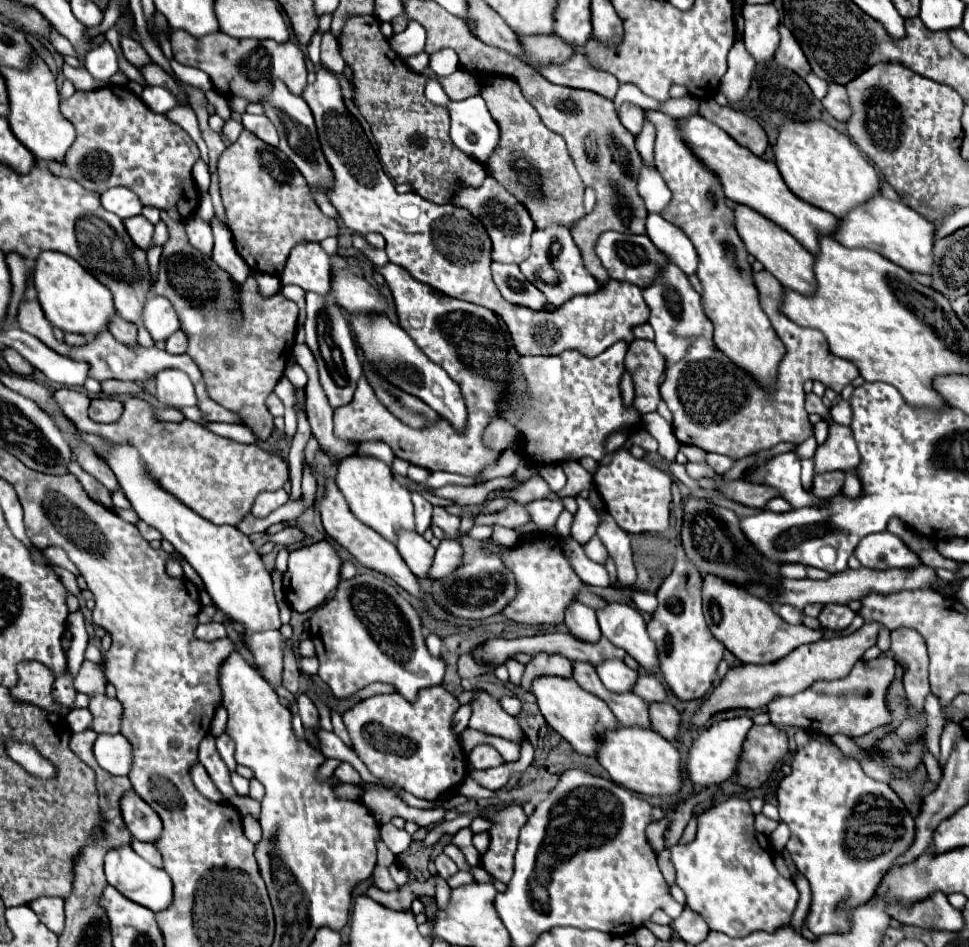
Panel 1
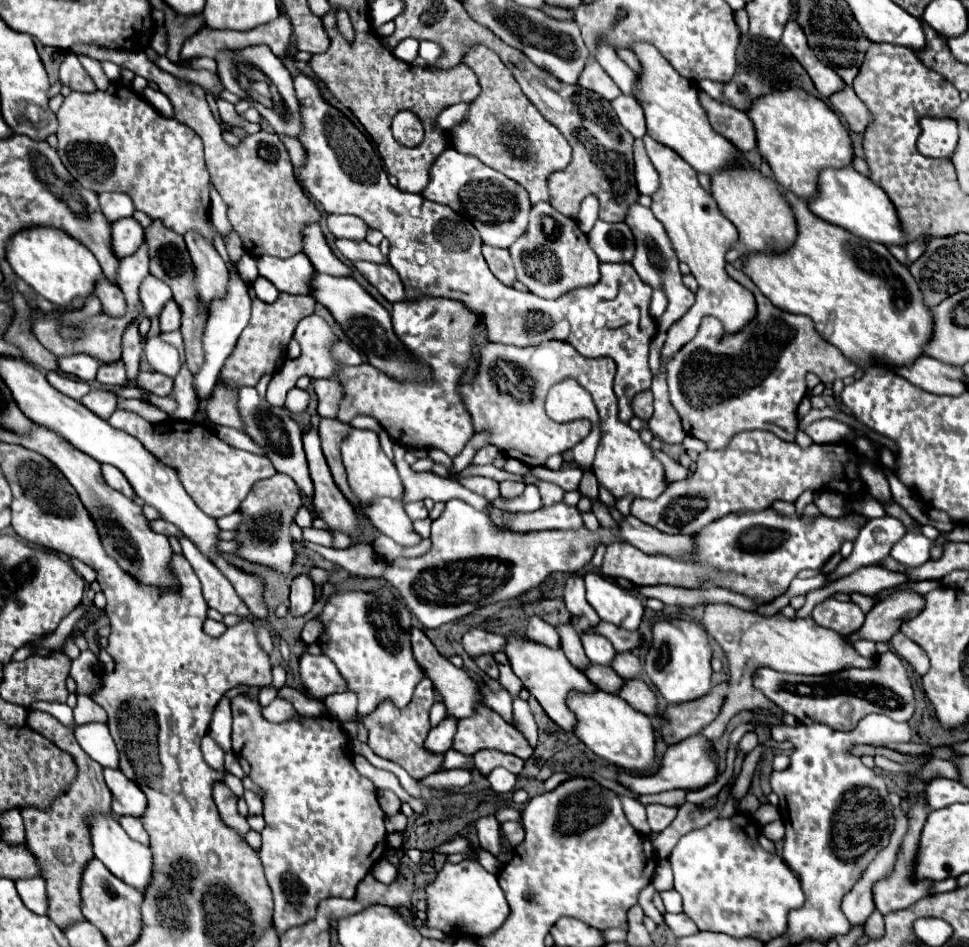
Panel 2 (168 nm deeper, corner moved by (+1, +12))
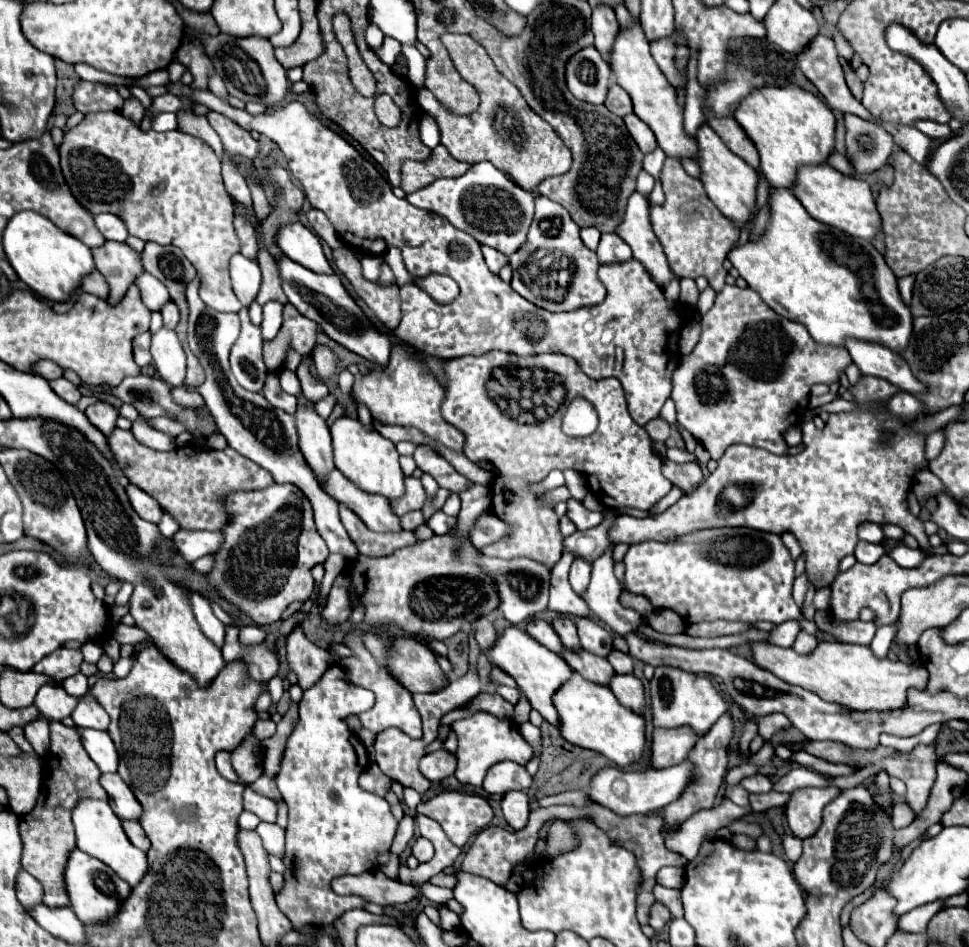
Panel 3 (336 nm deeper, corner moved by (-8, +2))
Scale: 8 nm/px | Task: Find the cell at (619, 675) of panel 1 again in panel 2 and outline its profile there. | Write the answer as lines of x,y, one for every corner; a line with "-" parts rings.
583,632
581,634
581,640
583,640
585,654
587,654
587,658
593,664
611,666
611,662
615,660
617,652
615,652
615,648
611,648
611,644
609,644
607,638
603,638
599,634
593,634
593,632

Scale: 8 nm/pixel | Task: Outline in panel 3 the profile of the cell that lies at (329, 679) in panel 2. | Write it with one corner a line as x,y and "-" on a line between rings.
332,664
322,678
304,692
298,704
300,720
288,738
286,752
282,758
282,770
276,776
278,790
288,806
288,828
286,828
286,854
282,862
286,864
284,890
276,896
276,904
290,918
294,928
320,928
332,924
346,910
362,908
366,902
358,896
338,896
330,888
330,880
344,874
362,874
366,870
376,870
376,856
388,852
396,834
396,818
390,812
390,804
358,786
360,774
368,768
368,752
360,738
348,728
348,716
358,716
374,706
374,694
366,688
356,686
344,678
342,666

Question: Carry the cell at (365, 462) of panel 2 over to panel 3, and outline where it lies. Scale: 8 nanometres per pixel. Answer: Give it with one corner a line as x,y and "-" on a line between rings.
342,416
330,426
334,446
334,466
352,480
358,488
380,494
386,498
400,498
404,494
404,474
398,464
398,452
394,442
380,436
376,430
364,426
358,418

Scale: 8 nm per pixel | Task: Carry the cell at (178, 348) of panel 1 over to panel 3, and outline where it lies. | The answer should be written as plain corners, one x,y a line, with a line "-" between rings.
174,302
164,304
164,306
162,306
162,310
160,310
160,314
162,314
162,318
164,318
164,326
168,326
168,328
172,328
172,330
174,330
174,328
176,328
176,324
178,324
178,318
180,318
176,304
174,304

